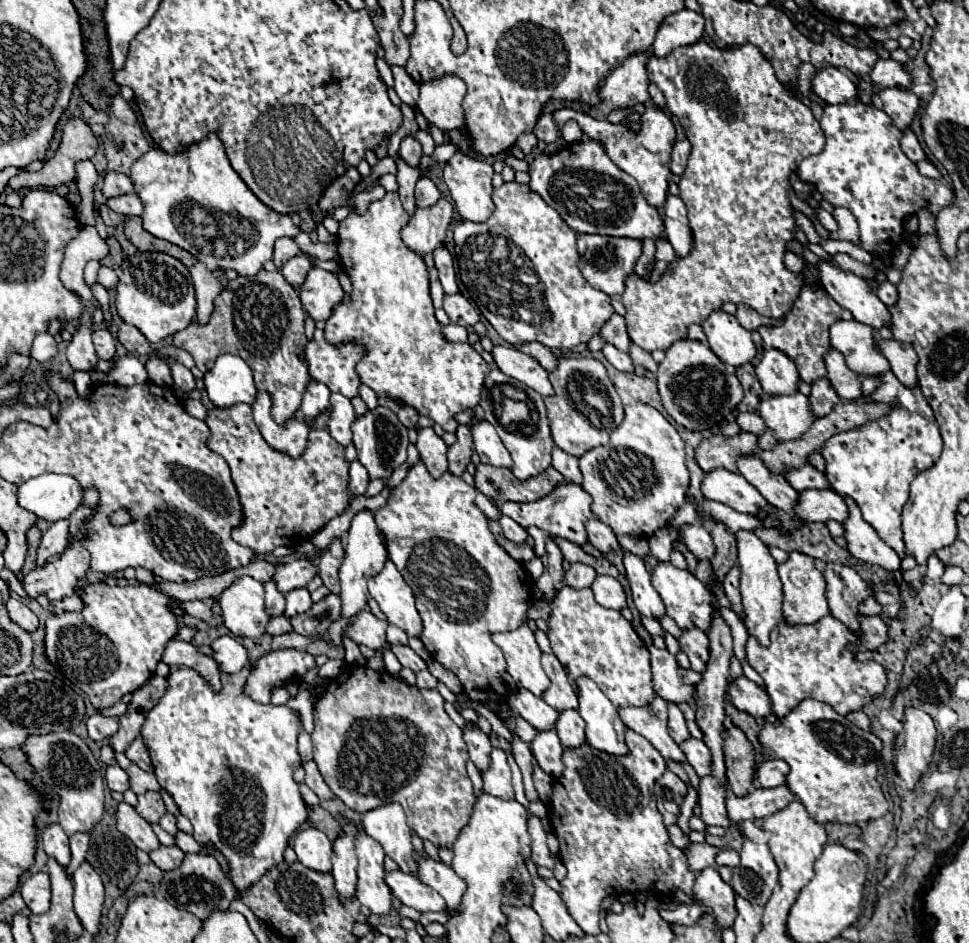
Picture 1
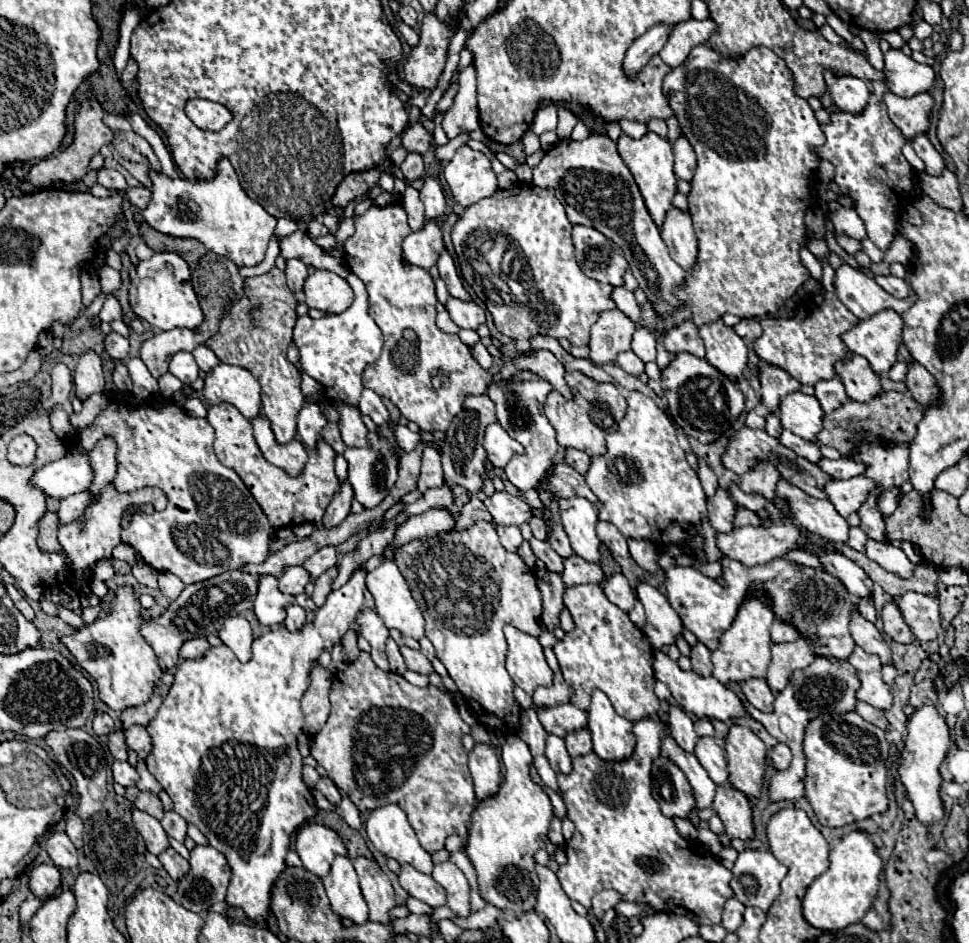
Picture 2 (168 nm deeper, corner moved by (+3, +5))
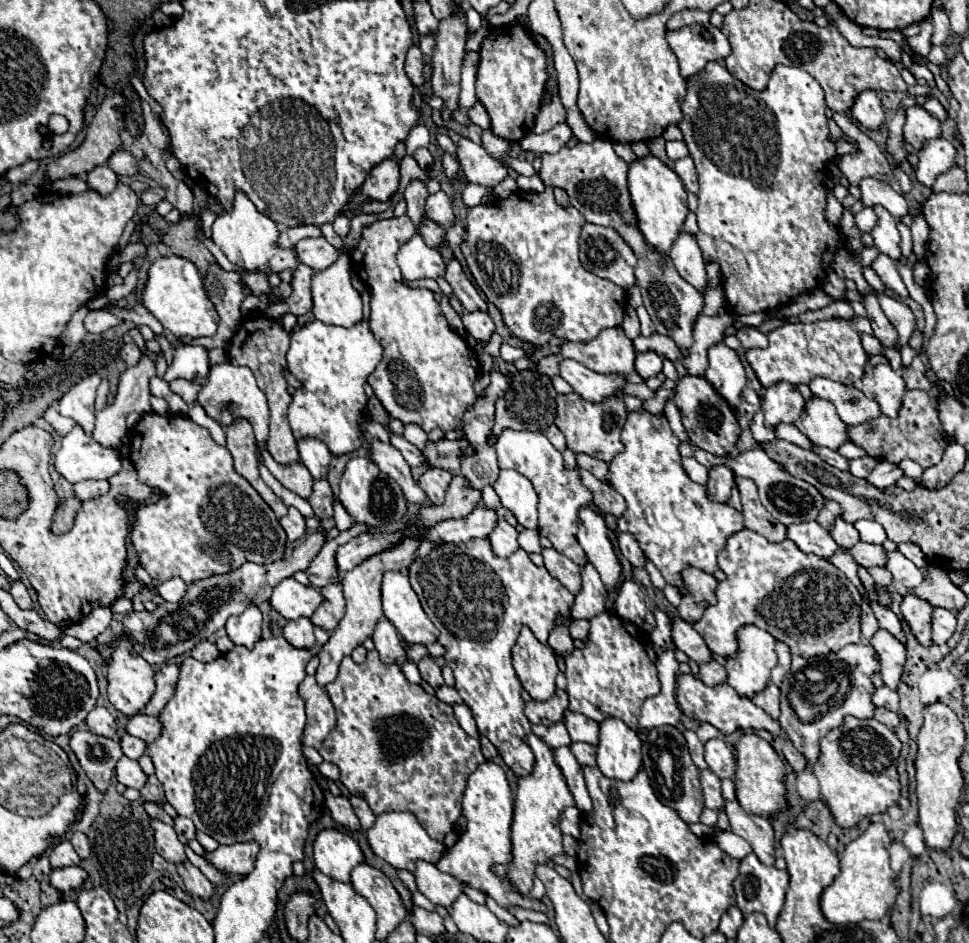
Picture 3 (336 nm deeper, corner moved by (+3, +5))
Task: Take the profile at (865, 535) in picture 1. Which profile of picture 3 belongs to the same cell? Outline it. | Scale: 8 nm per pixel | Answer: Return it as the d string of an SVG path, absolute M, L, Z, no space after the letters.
M887 552L885 568L893 574L893 580L903 584L905 588L915 588L923 582L923 572L901 552Z

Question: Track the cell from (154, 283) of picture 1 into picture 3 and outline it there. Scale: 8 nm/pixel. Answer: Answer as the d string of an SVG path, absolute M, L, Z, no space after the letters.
M163 256L147 270L147 282L141 292L143 306L163 324L167 332L177 338L183 336L213 336L217 332L217 312L203 288L203 278L197 268L181 256Z

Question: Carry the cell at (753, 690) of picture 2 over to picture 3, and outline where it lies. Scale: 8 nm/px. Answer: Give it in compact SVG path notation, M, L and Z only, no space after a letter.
M767 684L765 690L757 692L751 696L751 702L757 704L759 708L763 708L771 718L779 716L779 688L775 684Z

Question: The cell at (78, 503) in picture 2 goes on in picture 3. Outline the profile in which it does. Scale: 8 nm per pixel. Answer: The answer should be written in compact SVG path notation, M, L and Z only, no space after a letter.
M85 480L85 482L75 484L73 490L75 490L75 498L79 498L81 502L85 502L89 498L105 494L109 490L109 482L107 480Z

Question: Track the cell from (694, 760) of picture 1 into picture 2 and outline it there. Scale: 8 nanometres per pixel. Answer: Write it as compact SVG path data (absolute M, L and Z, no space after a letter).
M701 738L695 746L695 756L701 762L701 766L709 772L709 778L715 784L725 784L727 782L725 750L713 738Z

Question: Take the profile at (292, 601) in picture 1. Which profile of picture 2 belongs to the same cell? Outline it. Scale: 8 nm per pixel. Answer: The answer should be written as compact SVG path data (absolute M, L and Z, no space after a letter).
M289 606L287 608L287 618L285 618L285 628L291 632L297 632L305 626L305 610L301 606Z

